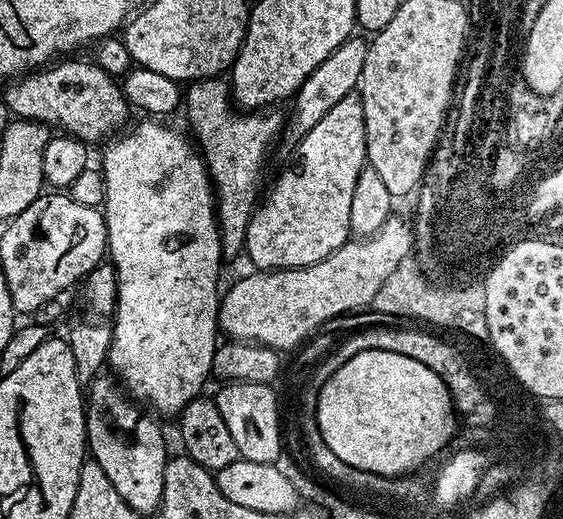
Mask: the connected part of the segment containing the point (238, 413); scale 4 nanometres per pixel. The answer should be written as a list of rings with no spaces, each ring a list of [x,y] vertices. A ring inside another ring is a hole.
[[[228,382],[223,385],[214,399],[218,406],[218,414],[222,414],[230,434],[234,437],[234,446],[238,446],[241,457],[248,463],[262,462],[271,464],[279,461],[280,456],[280,408],[276,405],[276,392],[272,384],[255,384],[254,382]]]

